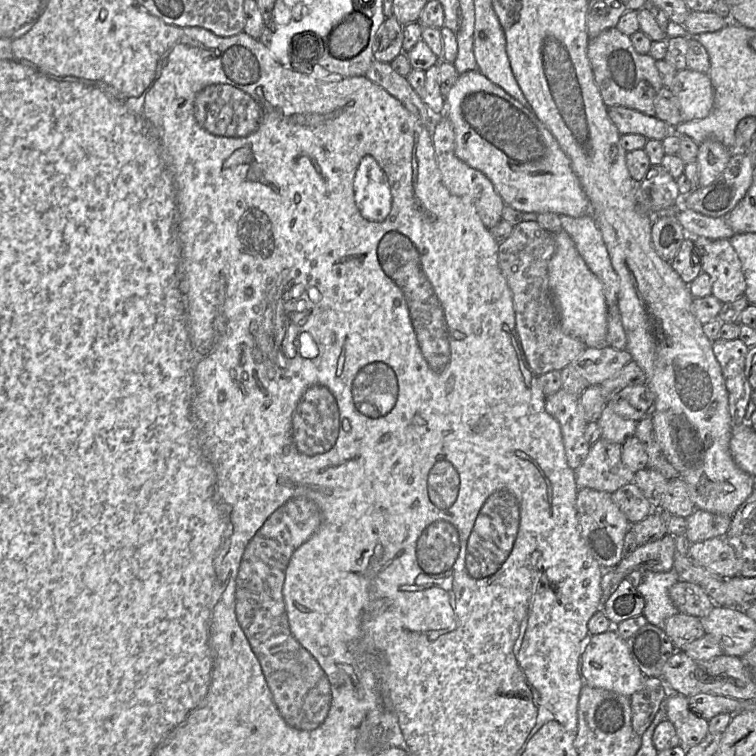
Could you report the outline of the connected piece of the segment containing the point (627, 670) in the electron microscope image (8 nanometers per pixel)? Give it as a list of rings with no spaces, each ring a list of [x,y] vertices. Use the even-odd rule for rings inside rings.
[[[614,627],[600,634],[588,634],[581,655],[580,673],[584,684],[628,697],[641,688],[646,678],[633,662],[626,640],[620,637]]]

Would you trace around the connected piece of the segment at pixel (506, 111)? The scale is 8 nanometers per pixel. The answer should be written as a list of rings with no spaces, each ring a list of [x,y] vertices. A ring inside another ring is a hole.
[[[478,69],[460,74],[453,87],[445,97],[446,109],[444,115],[449,119],[455,134],[455,154],[470,167],[482,172],[493,184],[495,190],[505,203],[521,213],[555,213],[571,217],[582,217],[591,214],[591,204],[585,195],[581,184],[572,170],[571,163],[567,155],[560,148],[557,140],[544,124],[537,118],[531,107],[522,105],[519,101],[507,94],[501,87],[491,82]]]

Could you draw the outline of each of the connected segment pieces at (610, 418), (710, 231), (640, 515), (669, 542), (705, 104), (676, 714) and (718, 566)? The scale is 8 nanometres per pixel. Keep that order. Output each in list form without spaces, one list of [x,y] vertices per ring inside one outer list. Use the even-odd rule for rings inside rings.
[[[608,399],[600,418],[596,421],[601,429],[601,438],[613,443],[623,444],[634,436],[637,421],[627,418],[613,408],[613,401]]]
[[[684,207],[677,209],[675,217],[683,226],[687,237],[729,240],[735,234],[724,217],[710,217]]]
[[[633,482],[617,489],[612,493],[612,498],[630,524],[643,520],[653,510],[649,501]]]
[[[664,535],[661,539],[639,545],[629,556],[623,557],[613,568],[616,572],[613,591],[634,570],[667,572],[673,568],[676,551],[675,536]]]
[[[685,68],[677,72],[669,87],[681,107],[682,121],[707,117],[714,105],[714,89],[707,73]]]
[[[673,693],[666,698],[666,716],[675,727],[680,745],[685,748],[699,744],[708,732],[708,720],[693,713],[688,697]]]
[[[714,537],[690,545],[689,555],[723,578],[740,576],[741,562],[724,537]]]

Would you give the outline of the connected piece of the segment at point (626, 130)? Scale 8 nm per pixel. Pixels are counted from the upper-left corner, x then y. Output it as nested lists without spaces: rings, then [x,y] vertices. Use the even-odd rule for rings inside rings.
[[[624,106],[608,108],[608,116],[621,135],[640,134],[648,140],[664,140],[677,135],[676,127],[660,120],[656,116],[648,116],[635,109]]]

